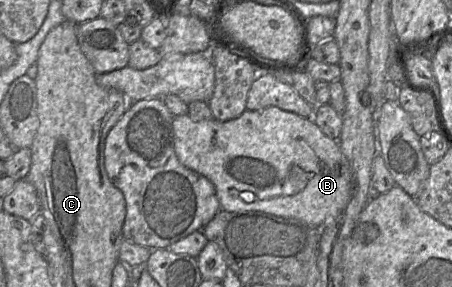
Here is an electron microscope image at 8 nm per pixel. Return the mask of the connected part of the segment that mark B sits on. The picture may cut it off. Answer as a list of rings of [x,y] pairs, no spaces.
[[[266,107],[260,110],[245,110],[239,117],[228,121],[216,119],[194,121],[188,114],[174,116],[172,122],[174,150],[179,162],[186,168],[206,177],[215,187],[221,210],[228,212],[260,211],[278,217],[301,220],[313,227],[322,228],[328,220],[342,211],[351,196],[352,176],[349,162],[342,154],[338,141],[325,136],[311,118],[303,118],[295,113],[283,111],[278,107]]]

